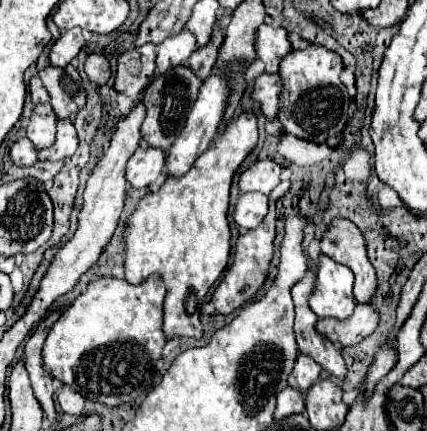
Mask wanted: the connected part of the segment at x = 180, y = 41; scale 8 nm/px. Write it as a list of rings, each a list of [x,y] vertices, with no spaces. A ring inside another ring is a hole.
[[[181,31],[179,35],[165,39],[161,45],[157,45],[157,71],[165,75],[169,67],[179,67],[191,57],[195,49],[195,37],[189,31]]]

